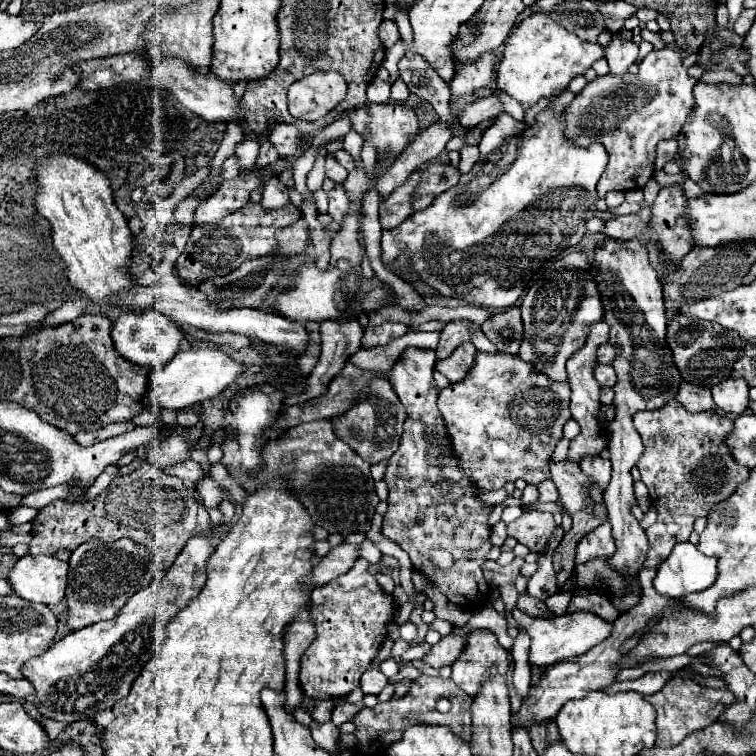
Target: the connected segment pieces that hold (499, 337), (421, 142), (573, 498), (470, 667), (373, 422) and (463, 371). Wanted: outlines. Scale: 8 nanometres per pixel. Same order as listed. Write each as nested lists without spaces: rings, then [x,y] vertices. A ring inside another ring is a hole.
[[[520,306],[500,310],[482,324],[482,332],[502,352],[514,352],[516,354],[520,344],[522,344],[522,316],[520,316],[520,310],[522,310]]]
[[[434,122],[428,128],[424,128],[414,142],[410,142],[410,146],[394,160],[394,164],[388,168],[388,172],[378,178],[376,182],[376,190],[382,196],[388,196],[392,190],[398,188],[398,184],[402,184],[410,172],[426,162],[430,162],[432,158],[436,158],[444,148],[446,142],[454,136],[454,124],[450,122]]]
[[[550,462],[552,482],[560,492],[560,504],[568,510],[568,514],[576,512],[592,512],[596,502],[590,498],[592,482],[574,462]]]
[[[474,630],[460,658],[452,664],[452,680],[468,696],[476,696],[482,680],[504,676],[510,672],[512,664],[508,652],[498,644],[490,630]]]
[[[376,378],[370,384],[370,392],[366,394],[366,398],[358,400],[348,412],[344,412],[342,416],[334,418],[334,432],[346,440],[346,444],[350,444],[366,462],[376,464],[380,460],[390,458],[400,444],[400,436],[402,436],[402,426],[406,420],[406,410],[402,406],[402,402],[398,400],[392,384],[386,378]],[[356,428],[358,432],[364,434],[362,440],[354,440],[350,430]]]
[[[464,342],[460,344],[450,358],[446,360],[438,360],[436,362],[436,370],[442,372],[450,382],[458,382],[462,378],[466,378],[470,366],[474,364],[474,356],[476,356],[476,348],[472,342]]]

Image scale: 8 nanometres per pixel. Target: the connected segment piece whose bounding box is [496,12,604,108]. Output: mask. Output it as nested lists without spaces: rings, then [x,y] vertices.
[[[534,12],[506,38],[502,60],[496,70],[496,86],[528,108],[544,96],[566,90],[574,76],[584,74],[600,58],[604,58],[600,44],[580,40],[574,32],[568,32],[564,26],[554,22],[546,12]]]

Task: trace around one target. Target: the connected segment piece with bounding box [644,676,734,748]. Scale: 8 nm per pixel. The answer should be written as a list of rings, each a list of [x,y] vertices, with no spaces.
[[[670,678],[664,688],[652,696],[644,696],[646,700],[650,700],[650,704],[656,710],[656,730],[658,730],[658,738],[656,738],[656,746],[658,748],[670,748],[670,746],[678,746],[690,732],[702,730],[706,726],[710,726],[722,712],[722,708],[726,704],[730,704],[730,700],[734,700],[732,692],[722,690],[712,690],[706,686],[696,684],[690,678]]]

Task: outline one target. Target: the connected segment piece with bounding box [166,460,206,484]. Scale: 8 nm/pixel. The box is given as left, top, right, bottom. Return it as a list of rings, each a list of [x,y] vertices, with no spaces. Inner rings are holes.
[[[186,460],[186,462],[182,462],[182,464],[176,464],[174,468],[168,468],[166,470],[168,474],[172,474],[172,476],[178,476],[178,478],[182,478],[182,480],[188,480],[188,482],[198,482],[198,480],[202,480],[204,478],[204,468],[198,464],[198,462],[194,462],[194,460]]]

